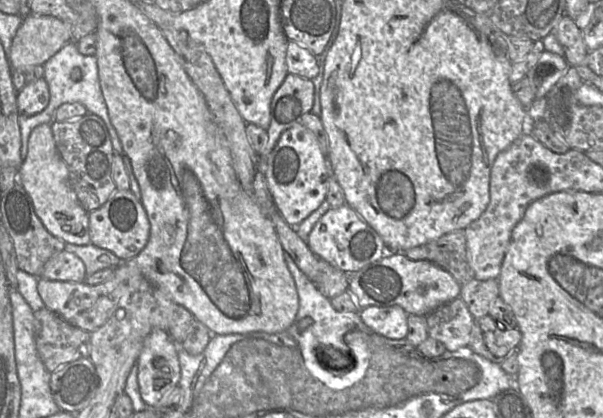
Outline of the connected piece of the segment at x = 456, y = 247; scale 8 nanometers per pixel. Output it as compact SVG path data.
M464 231L448 233L437 240L405 251L411 260L430 261L448 273L462 286L474 279L467 260Z

